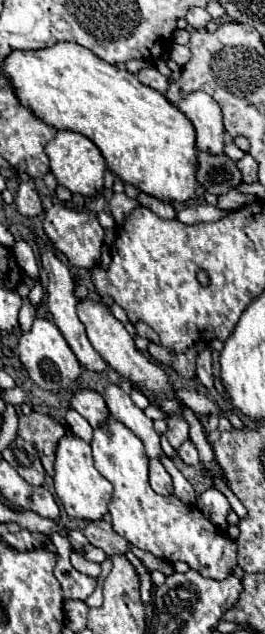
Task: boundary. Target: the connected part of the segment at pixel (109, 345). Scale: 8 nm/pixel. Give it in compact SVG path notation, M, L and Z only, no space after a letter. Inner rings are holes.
M76 285L76 297L78 297L78 317L82 319L82 323L86 325L86 333L88 333L88 339L90 343L94 345L94 349L102 355L102 359L112 367L116 369L122 377L126 377L138 391L142 391L150 405L156 405L160 411L164 411L166 415L178 415L182 417L188 425L190 425L190 435L188 439L194 443L194 447L198 449L198 455L200 455L200 463L202 463L202 475L208 477L208 479L216 479L216 477L222 477L224 479L224 471L222 467L216 463L216 457L214 457L214 449L212 445L208 443L206 439L206 431L204 431L204 425L200 421L200 417L188 409L180 399L174 399L172 397L172 385L168 381L168 375L164 369L160 369L152 359L148 359L139 349L134 347L134 339L128 335L128 331L124 329L124 325L110 313L110 309L106 305L100 305L100 303L94 303L88 299L88 291L84 285Z

